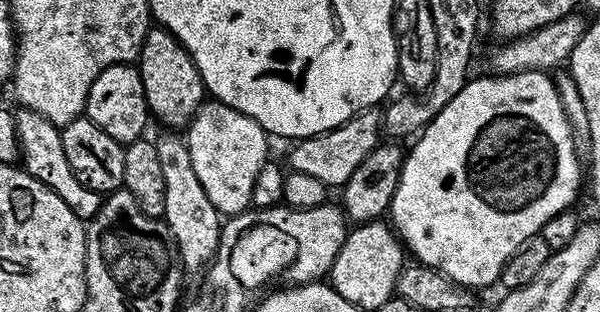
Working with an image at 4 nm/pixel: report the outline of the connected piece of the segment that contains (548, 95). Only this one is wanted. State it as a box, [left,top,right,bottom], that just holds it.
[387,71,583,289]

